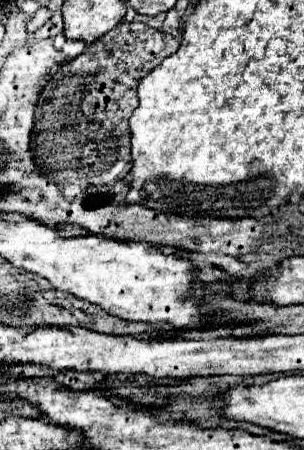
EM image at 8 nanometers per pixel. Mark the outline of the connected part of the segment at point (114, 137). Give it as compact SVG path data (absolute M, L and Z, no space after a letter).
M118 23L118 27L114 27L114 31L108 31L106 35L102 35L102 39L98 39L98 43L92 43L82 55L78 55L76 59L60 65L60 69L56 71L56 75L52 77L52 81L44 87L44 91L40 93L38 105L36 105L36 115L34 115L34 129L32 129L32 141L30 141L30 153L32 159L36 163L36 169L42 177L50 177L62 191L62 195L66 199L74 199L76 195L84 193L88 187L98 187L98 185L114 185L118 181L122 181L128 171L130 171L130 129L128 129L128 119L130 119L130 111L134 109L134 105L138 105L136 99L136 87L138 81L152 69L156 69L168 55L172 55L174 51L178 51L180 41L168 33L162 33L158 29L148 27L146 23Z

